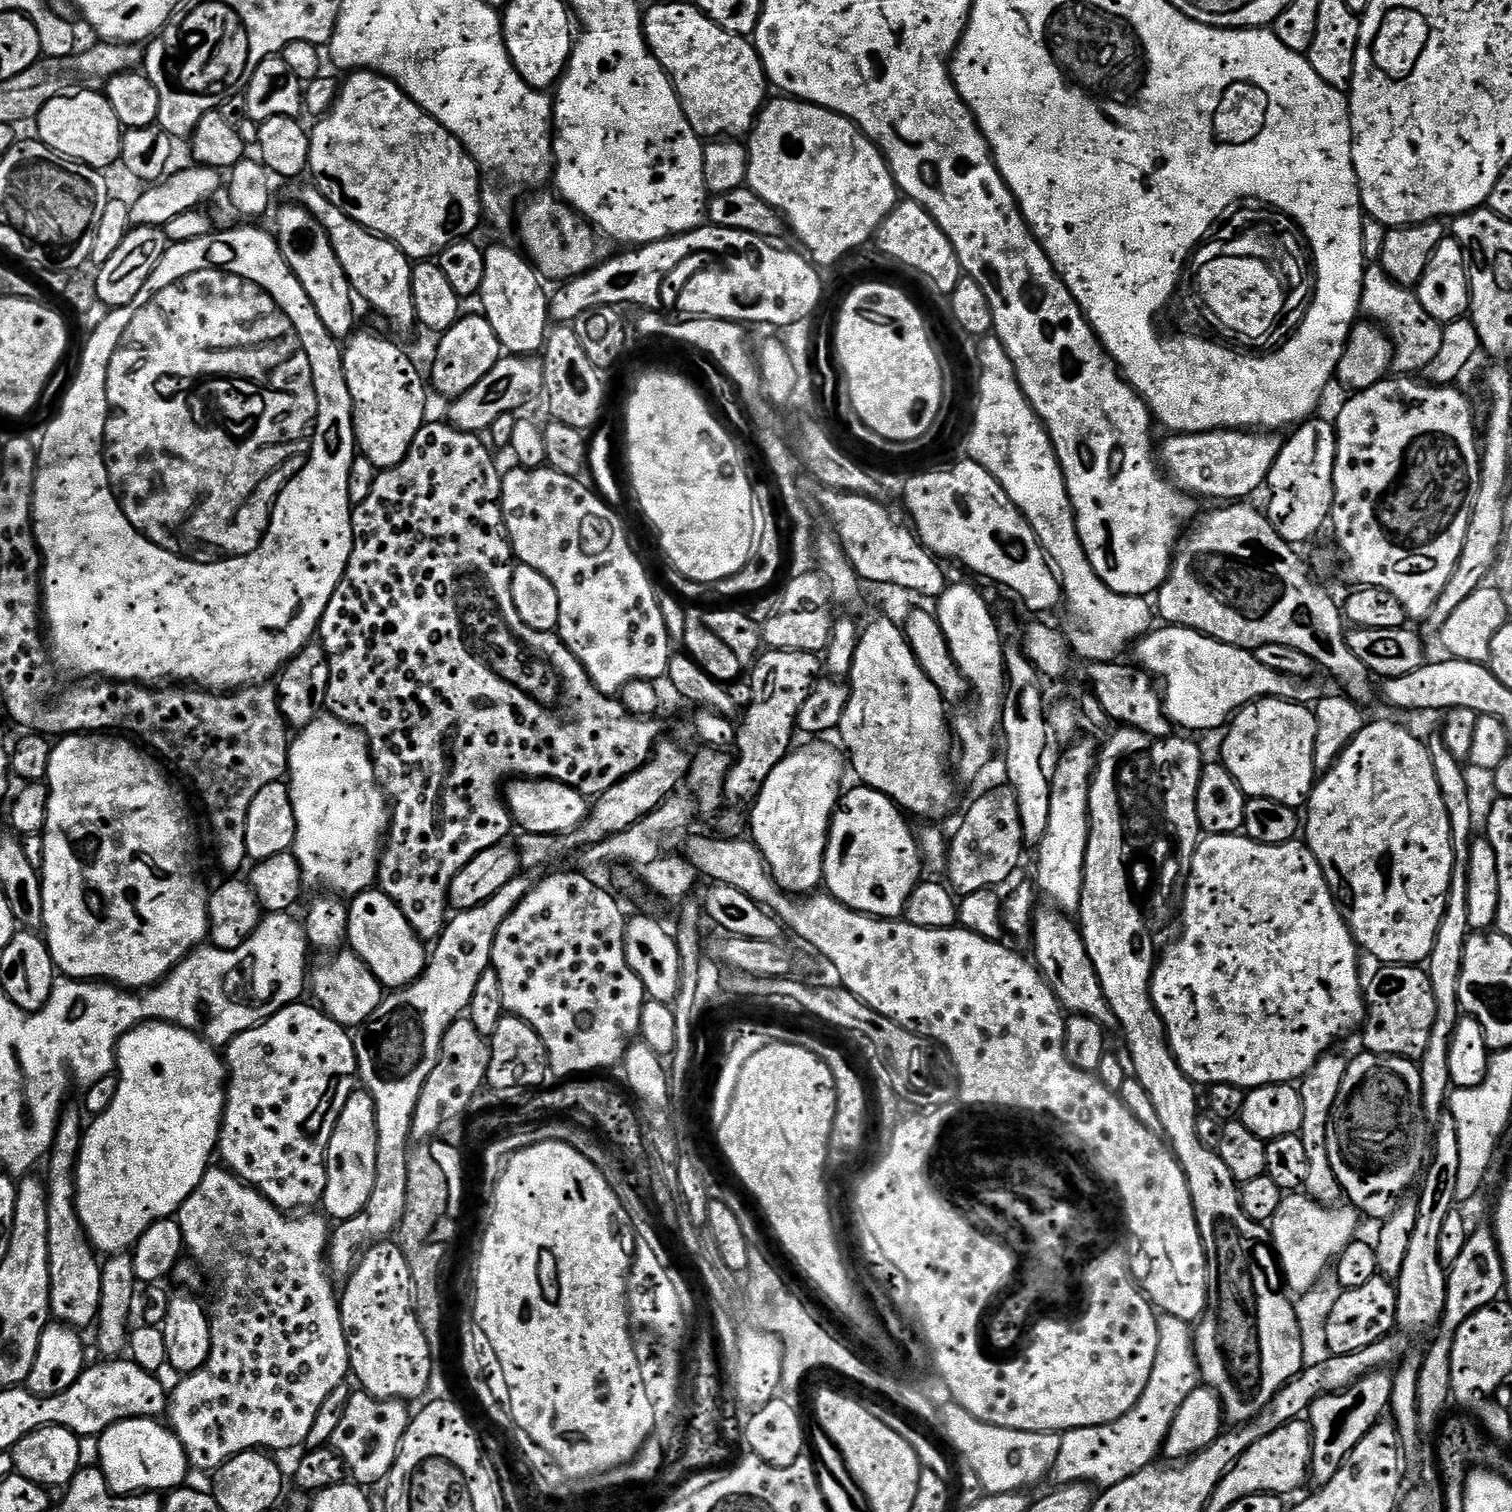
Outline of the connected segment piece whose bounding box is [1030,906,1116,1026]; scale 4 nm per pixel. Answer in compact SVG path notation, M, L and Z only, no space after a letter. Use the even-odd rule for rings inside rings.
M1055 906L1047 907L1037 907L1032 918L1030 943L1036 947L1036 967L1054 990L1065 1013L1089 1016L1105 1026L1115 1025L1116 1019L1106 1002L1106 994L1102 994L1102 982L1098 982L1094 962L1090 962L1090 954L1086 954L1086 942L1077 921Z

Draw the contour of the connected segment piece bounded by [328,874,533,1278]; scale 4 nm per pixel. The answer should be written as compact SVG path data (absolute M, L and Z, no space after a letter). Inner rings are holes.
M521 874L502 886L493 898L468 911L456 912L445 923L444 931L440 933L440 939L435 941L428 957L428 964L424 973L404 988L389 991L384 1001L370 1014L365 1024L360 1025L354 1032L356 1046L356 1066L359 1079L363 1087L374 1098L376 1107L376 1125L378 1126L378 1170L374 1178L374 1190L370 1194L370 1202L354 1214L354 1218L339 1221L340 1232L333 1231L328 1242L328 1267L336 1278L347 1278L352 1275L356 1264L364 1255L367 1248L383 1241L397 1231L406 1210L406 1198L408 1197L408 1140L413 1139L412 1123L414 1122L414 1110L418 1106L418 1098L422 1094L422 1086L426 1086L426 1078L430 1078L430 1070L438 1062L440 1043L446 1034L446 1030L455 1020L461 1019L468 1011L468 1003L474 994L474 986L478 986L478 978L482 978L482 970L490 967L492 951L494 950L494 938L498 934L498 926L506 922L506 918L517 908L518 902L533 886L533 881Z

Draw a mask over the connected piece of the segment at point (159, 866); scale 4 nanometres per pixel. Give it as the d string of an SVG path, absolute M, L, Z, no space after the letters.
M77 734L65 736L53 743L46 777L48 817L42 833L44 837L42 935L57 973L63 974L67 979L111 982L125 990L147 990L153 984L159 984L177 964L181 964L194 949L201 947L209 939L210 888L209 885L204 885L204 880L200 877L200 860L196 857L196 832L192 829L192 812L188 809L187 798L176 789L175 782L164 773L163 767L165 768L165 765L151 751L145 750L139 743L120 734Z

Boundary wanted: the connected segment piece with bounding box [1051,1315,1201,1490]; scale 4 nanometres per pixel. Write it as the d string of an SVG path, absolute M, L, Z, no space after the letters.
M1161 1315L1158 1319L1158 1354L1154 1358L1154 1370L1150 1370L1150 1382L1146 1382L1146 1390L1142 1398L1122 1418L1113 1424L1090 1426L1089 1428L1075 1428L1060 1436L1058 1458L1054 1462L1051 1475L1056 1476L1055 1483L1065 1484L1089 1483L1097 1489L1103 1490L1114 1486L1118 1482L1126 1482L1134 1474L1144 1468L1153 1467L1152 1460L1161 1455L1166 1438L1170 1434L1170 1426L1174 1426L1174 1418L1178 1418L1178 1410L1182 1410L1182 1402L1194 1394L1194 1390L1201 1383L1200 1367L1196 1364L1196 1349L1194 1347L1194 1328L1191 1323L1182 1318Z

